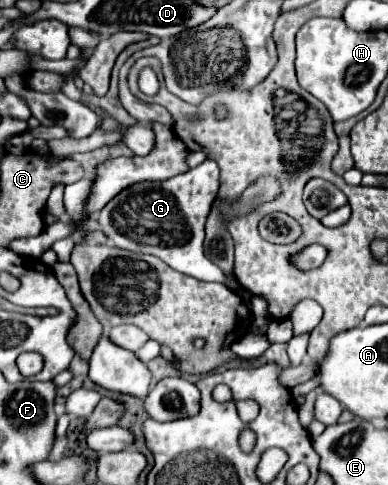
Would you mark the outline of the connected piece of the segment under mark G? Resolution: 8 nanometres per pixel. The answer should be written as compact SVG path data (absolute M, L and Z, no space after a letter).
M206 159L202 165L168 179L166 183L136 183L118 193L98 215L98 225L108 235L110 243L134 253L148 253L160 257L172 269L186 273L200 281L222 283L236 291L238 281L230 279L220 267L204 257L204 223L210 207L218 195L220 169L216 161Z

